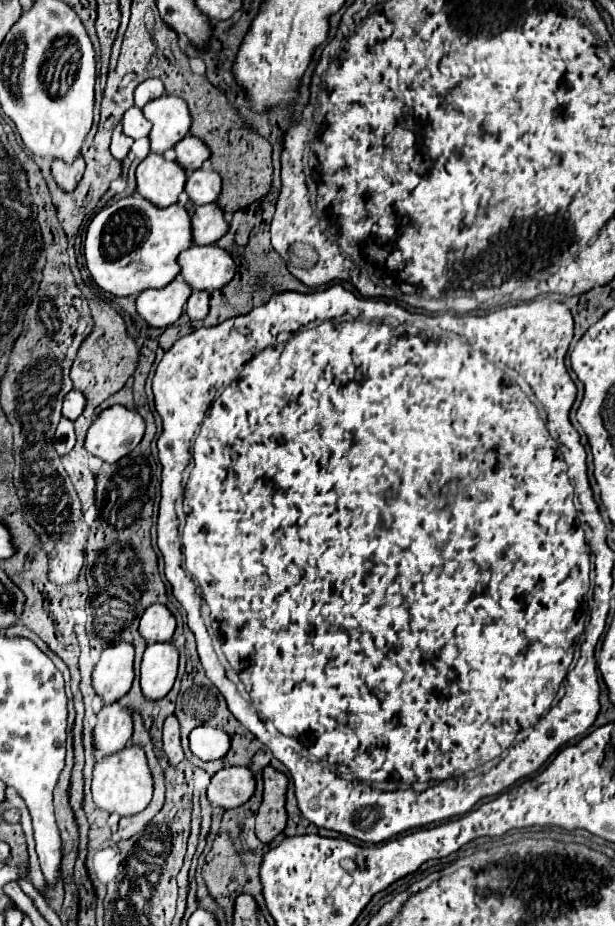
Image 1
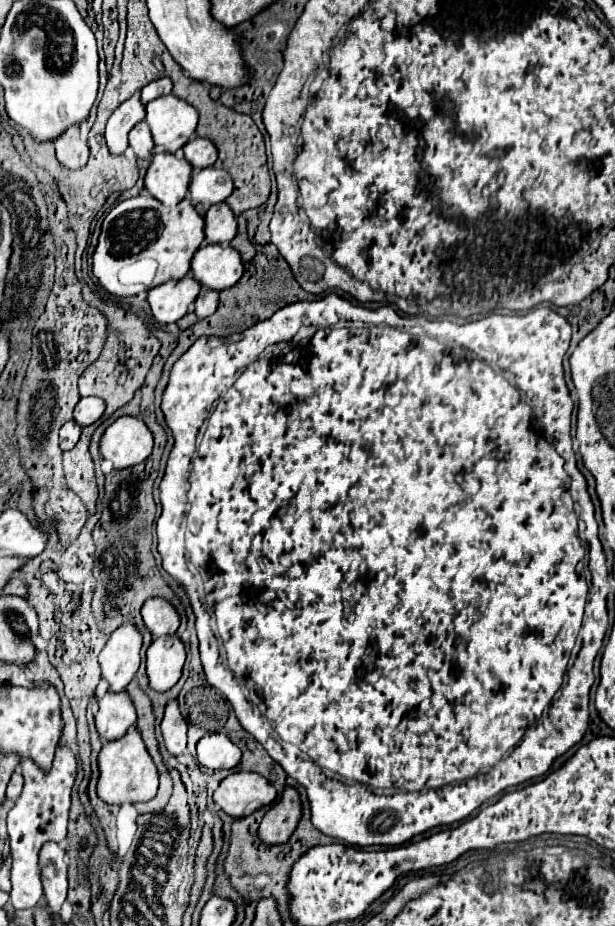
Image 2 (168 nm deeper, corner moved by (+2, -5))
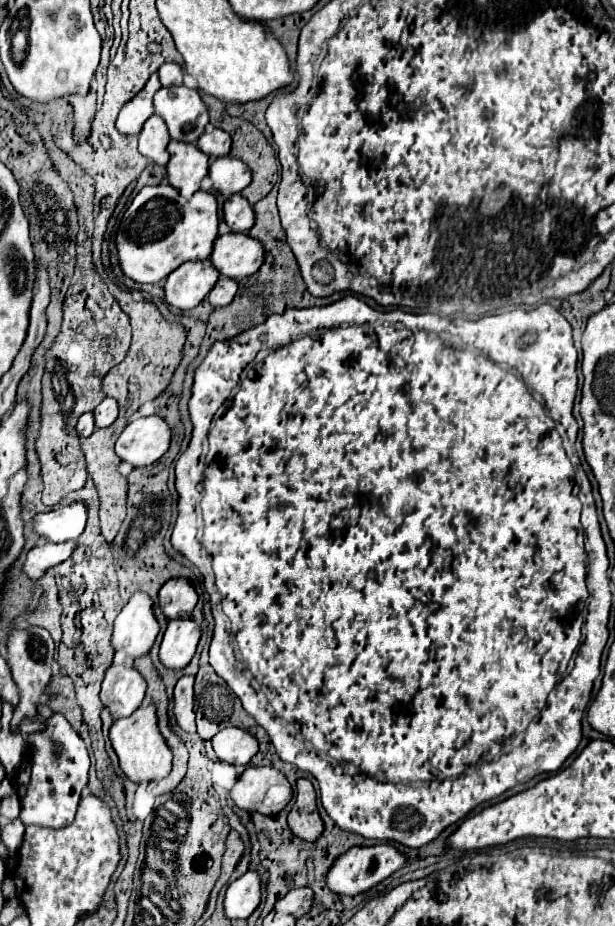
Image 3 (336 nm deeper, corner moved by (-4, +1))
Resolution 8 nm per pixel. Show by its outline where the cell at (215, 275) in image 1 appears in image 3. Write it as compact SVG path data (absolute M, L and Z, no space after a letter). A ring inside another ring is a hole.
M226 233L216 239L210 259L220 275L230 279L244 279L262 267L264 247L250 235Z

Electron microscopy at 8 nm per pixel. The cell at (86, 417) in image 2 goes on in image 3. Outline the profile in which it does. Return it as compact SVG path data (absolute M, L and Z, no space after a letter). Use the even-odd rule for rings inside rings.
M106 397L96 409L94 409L94 419L96 427L110 427L118 417L118 403L112 397Z

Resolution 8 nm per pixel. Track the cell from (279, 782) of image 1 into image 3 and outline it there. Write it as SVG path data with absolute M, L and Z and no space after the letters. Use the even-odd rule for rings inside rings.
M298 779L296 789L296 803L288 815L288 825L300 839L316 841L324 831L324 821L318 813L314 787L308 779Z

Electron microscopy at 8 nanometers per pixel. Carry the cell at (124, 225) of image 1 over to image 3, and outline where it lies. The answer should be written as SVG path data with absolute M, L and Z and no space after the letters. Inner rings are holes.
M160 183L154 187L144 187L128 205L120 223L116 245L120 253L120 265L126 277L130 277L136 283L156 283L160 279L166 279L174 269L178 269L186 261L210 257L216 237L218 237L218 203L212 193L196 191L190 199L180 201L180 195L170 185Z

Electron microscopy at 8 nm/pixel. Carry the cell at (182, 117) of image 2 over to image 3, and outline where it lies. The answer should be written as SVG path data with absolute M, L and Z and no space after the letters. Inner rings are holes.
M162 87L154 95L154 109L160 115L172 139L196 143L208 125L206 105L196 89L180 87Z

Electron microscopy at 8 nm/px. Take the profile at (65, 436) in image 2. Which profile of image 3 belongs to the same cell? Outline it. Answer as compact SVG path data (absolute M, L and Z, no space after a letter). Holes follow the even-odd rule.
M84 413L76 425L76 431L80 437L88 437L96 431L96 425L94 425L94 415L92 413Z

